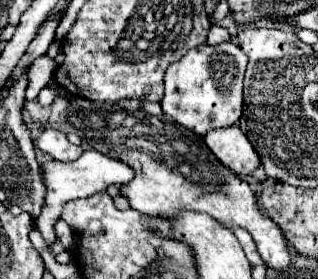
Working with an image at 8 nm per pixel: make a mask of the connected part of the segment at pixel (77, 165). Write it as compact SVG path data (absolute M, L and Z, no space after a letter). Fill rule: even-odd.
M92 149L84 151L84 155L80 159L70 161L70 163L62 163L62 161L46 161L46 163L40 163L40 169L42 169L42 181L46 185L46 199L44 199L44 207L42 207L41 214L35 220L35 226L48 244L56 241L54 225L60 219L66 201L90 197L94 193L104 191L112 183L122 185L122 183L132 181L132 177L134 177L134 169L132 167L124 165L122 161L104 157L102 153L92 151Z

